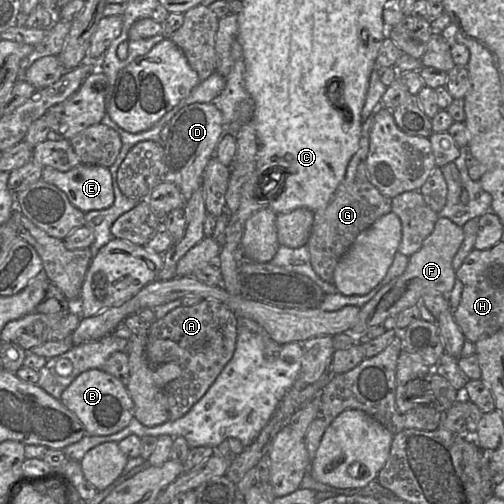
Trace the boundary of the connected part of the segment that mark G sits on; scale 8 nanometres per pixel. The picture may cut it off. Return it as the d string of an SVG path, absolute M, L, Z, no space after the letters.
M372 113L362 124L359 147L348 164L344 179L327 205L314 211L314 221L307 246L314 271L327 282L334 282L335 267L357 236L381 216L392 211L392 199L383 195L370 182L367 174L366 159L373 122L374 114Z

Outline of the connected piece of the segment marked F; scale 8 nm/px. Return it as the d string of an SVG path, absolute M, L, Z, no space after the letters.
M439 216L432 233L424 241L422 247L409 257L404 273L391 280L361 307L358 320L352 328L351 334L361 336L372 327L383 325L388 317L396 317L402 310L418 305L421 297L425 294L448 296L456 280L456 271L452 267L452 261L463 240L463 227L447 217Z

